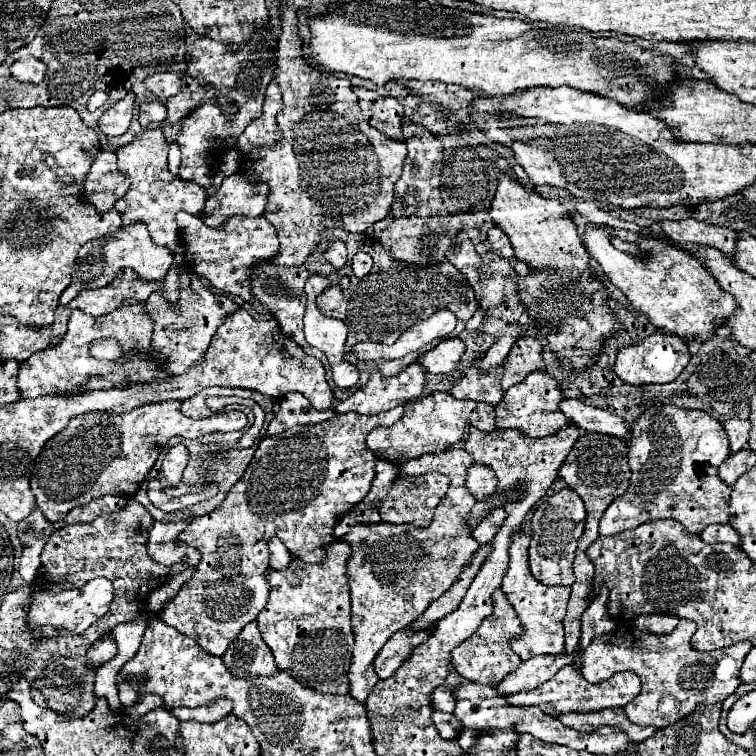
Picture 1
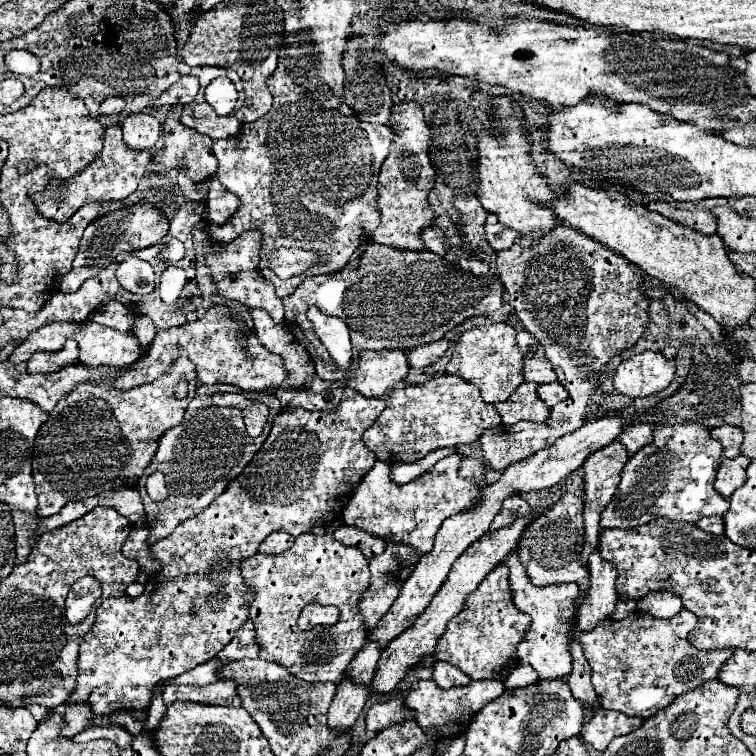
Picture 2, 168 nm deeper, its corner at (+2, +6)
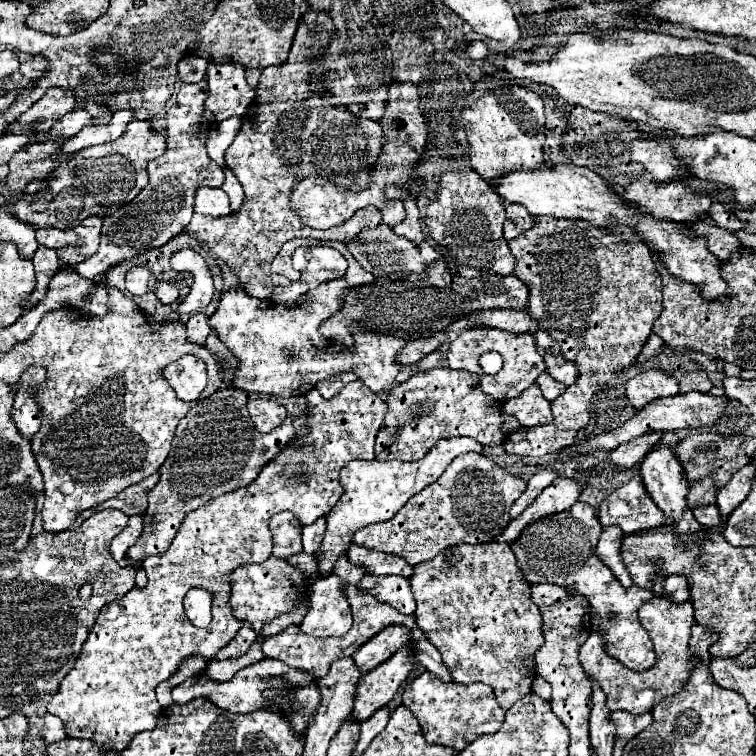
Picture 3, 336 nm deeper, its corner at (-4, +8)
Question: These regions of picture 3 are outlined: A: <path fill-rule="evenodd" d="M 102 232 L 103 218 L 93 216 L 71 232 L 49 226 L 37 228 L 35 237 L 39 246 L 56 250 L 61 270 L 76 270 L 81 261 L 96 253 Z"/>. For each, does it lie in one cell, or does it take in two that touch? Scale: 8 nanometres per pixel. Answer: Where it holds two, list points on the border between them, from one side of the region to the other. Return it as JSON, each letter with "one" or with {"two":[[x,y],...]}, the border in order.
{"A":"one"}

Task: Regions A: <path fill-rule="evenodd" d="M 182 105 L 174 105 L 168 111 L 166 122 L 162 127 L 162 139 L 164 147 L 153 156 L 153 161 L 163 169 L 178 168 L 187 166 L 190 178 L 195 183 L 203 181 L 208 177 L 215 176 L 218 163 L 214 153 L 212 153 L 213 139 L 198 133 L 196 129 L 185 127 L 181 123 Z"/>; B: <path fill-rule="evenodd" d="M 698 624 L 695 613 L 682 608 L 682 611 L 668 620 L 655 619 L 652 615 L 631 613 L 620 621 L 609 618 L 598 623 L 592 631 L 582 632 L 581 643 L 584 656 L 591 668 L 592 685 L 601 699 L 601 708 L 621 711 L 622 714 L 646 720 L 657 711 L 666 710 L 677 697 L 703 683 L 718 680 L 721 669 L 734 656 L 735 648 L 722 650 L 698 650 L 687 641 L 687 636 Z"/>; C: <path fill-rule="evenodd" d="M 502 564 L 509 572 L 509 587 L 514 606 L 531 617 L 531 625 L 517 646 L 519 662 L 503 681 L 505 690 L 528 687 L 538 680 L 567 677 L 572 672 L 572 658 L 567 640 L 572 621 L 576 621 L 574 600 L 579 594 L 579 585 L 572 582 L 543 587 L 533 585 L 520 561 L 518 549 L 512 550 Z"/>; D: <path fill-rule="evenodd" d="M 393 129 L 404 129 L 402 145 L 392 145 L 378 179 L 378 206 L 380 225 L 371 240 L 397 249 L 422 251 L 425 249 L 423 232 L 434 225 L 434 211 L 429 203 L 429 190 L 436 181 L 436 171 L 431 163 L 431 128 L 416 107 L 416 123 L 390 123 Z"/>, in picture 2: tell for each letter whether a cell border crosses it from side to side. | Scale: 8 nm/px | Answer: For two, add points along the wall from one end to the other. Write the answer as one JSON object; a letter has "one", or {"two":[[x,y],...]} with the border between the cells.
{"A":"one","B":"one","C":{"two":[[519,660],[527,662],[539,679]]},"D":"one"}

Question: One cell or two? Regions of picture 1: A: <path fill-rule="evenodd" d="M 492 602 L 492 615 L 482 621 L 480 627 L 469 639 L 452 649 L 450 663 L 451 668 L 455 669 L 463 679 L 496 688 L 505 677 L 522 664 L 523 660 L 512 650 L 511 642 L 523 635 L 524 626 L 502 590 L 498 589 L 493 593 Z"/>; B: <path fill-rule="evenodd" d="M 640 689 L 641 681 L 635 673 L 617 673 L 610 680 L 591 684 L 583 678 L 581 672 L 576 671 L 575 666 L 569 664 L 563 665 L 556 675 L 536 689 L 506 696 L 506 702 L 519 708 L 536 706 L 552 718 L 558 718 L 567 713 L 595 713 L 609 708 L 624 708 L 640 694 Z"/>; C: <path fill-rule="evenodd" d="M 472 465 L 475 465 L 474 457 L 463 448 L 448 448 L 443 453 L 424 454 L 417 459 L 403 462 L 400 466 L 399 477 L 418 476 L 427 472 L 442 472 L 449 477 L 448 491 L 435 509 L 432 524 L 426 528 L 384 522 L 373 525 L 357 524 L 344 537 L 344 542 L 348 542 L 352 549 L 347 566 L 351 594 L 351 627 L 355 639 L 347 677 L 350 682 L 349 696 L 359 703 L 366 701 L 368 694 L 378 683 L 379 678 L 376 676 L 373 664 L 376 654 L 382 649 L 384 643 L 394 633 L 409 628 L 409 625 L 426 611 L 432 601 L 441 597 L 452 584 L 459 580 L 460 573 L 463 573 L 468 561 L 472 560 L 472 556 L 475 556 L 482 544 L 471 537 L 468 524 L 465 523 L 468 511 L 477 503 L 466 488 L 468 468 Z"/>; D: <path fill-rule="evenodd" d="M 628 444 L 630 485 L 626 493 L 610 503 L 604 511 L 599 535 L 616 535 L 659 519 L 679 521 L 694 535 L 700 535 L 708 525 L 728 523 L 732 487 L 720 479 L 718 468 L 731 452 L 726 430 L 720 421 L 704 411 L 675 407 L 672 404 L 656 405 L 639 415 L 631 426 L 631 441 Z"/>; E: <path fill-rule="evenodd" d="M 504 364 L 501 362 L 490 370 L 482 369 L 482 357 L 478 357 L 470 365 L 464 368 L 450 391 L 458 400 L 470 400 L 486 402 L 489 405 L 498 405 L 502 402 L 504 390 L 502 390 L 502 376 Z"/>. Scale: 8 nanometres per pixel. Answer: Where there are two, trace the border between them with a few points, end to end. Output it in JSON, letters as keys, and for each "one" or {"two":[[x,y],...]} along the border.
{"A":"one","B":"one","C":"one","D":"one","E":"one"}

